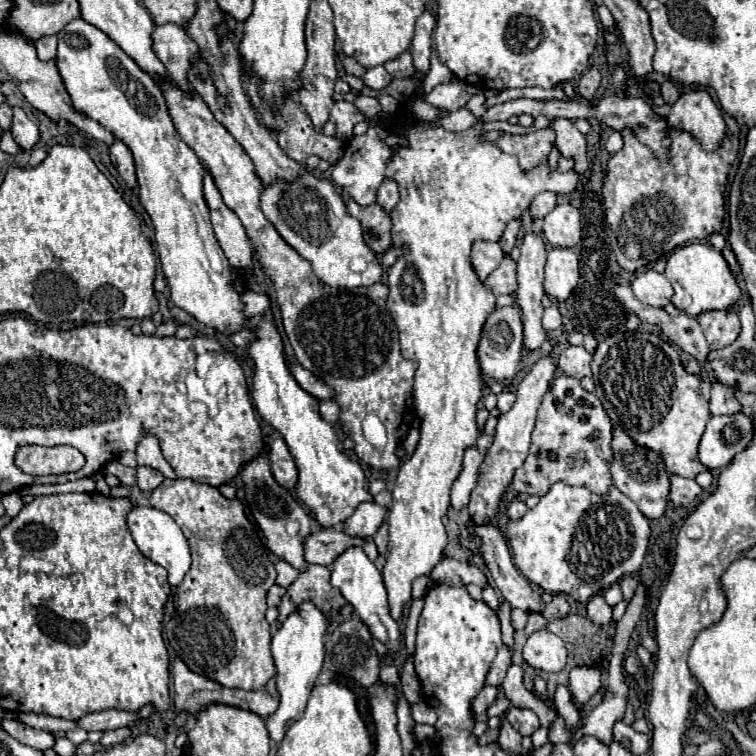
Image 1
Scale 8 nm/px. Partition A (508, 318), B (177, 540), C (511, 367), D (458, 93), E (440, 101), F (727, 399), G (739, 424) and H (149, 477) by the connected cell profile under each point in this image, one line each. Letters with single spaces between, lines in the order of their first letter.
A C
B
D E
F
G
H

